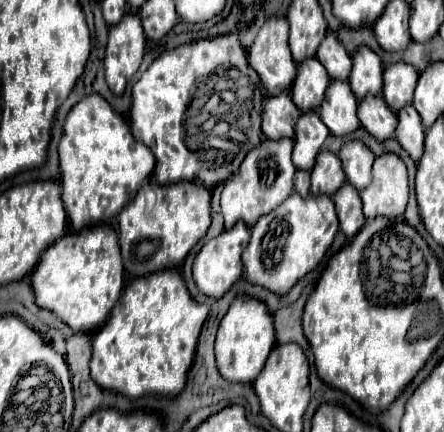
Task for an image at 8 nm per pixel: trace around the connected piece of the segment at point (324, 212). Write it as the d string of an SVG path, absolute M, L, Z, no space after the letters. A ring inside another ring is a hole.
M297 193L289 195L269 215L261 215L251 229L251 241L241 255L245 279L279 297L287 295L297 281L301 281L323 261L337 231L339 219L331 197L311 195L303 199Z

